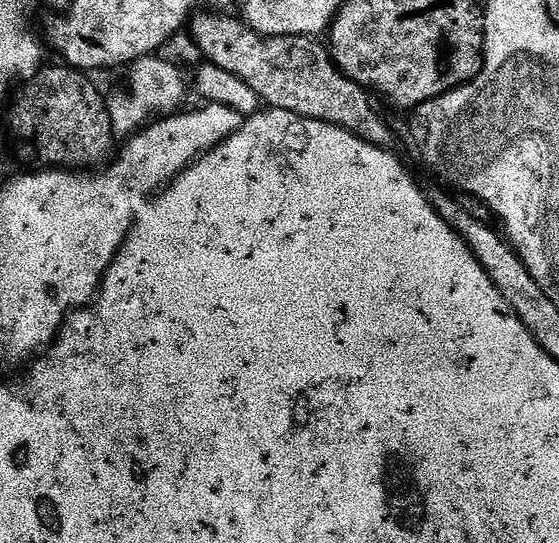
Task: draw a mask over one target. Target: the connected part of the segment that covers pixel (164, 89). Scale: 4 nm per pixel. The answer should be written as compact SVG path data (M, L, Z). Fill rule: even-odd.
M158 55L144 56L134 60L128 67L129 88L127 93L117 92L106 103L114 137L127 138L145 127L147 123L174 115L182 109L185 96L189 94L189 82L177 72L176 66Z

